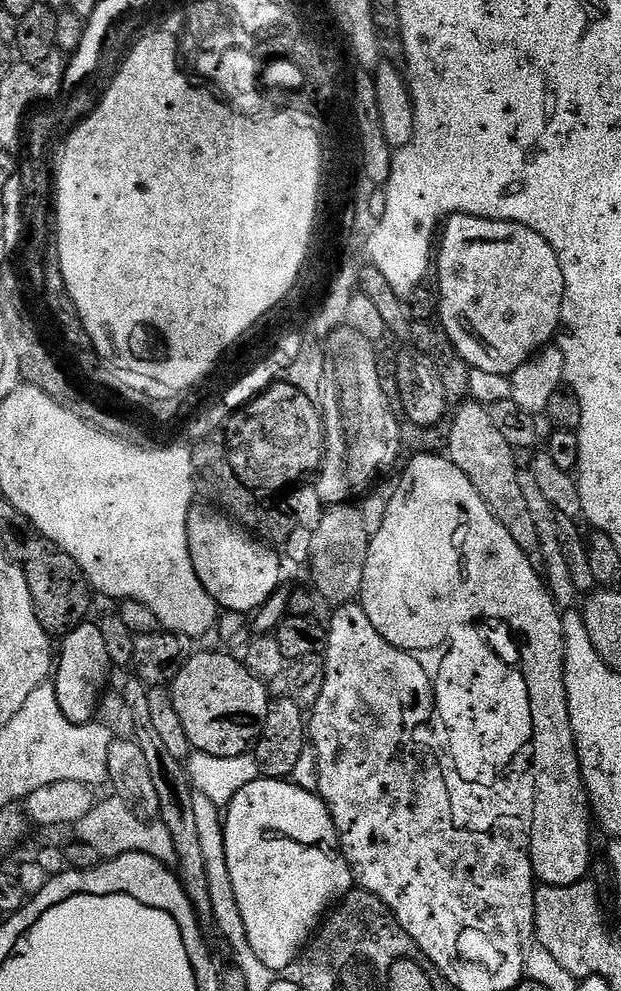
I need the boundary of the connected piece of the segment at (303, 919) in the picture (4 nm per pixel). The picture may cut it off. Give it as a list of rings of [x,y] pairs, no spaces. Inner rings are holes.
[[[288,778],[254,780],[234,794],[222,816],[224,857],[228,867],[226,874],[232,883],[232,893],[238,902],[238,910],[242,914],[246,938],[254,954],[265,963],[269,973],[280,972],[291,964],[293,967],[302,949],[317,931],[317,921],[354,888],[352,871],[338,843],[336,824],[324,800],[315,791],[311,789],[308,791],[291,784],[292,782]],[[306,826],[312,828],[312,838],[320,836],[320,842],[306,842],[306,838],[294,840],[290,832],[284,832],[284,828],[306,828]]]

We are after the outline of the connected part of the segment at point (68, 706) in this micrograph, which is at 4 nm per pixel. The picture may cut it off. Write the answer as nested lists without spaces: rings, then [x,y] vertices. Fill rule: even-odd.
[[[85,622],[67,633],[63,641],[65,644],[61,648],[59,645],[58,659],[54,664],[56,697],[62,714],[66,714],[66,718],[74,724],[91,724],[95,717],[92,715],[96,710],[98,712],[98,705],[102,700],[100,691],[104,688],[104,679],[108,676],[110,666],[110,659],[104,653],[105,640],[104,642],[103,640],[103,630],[96,624]]]

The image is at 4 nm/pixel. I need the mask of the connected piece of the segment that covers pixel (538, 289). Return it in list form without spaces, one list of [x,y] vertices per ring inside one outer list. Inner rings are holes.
[[[454,220],[452,226],[456,230],[466,230],[466,234],[472,238],[472,246],[468,244],[462,244],[460,240],[460,234],[456,232],[450,232],[448,234],[448,240],[444,244],[444,255],[442,255],[442,262],[440,262],[441,271],[441,288],[443,288],[443,312],[444,312],[444,324],[448,324],[453,333],[461,338],[471,338],[472,344],[472,354],[465,355],[465,363],[467,367],[477,368],[480,371],[485,371],[486,374],[496,374],[504,377],[511,377],[513,372],[518,371],[518,369],[525,367],[529,363],[528,360],[548,339],[553,339],[554,336],[554,317],[557,315],[558,308],[554,303],[554,296],[552,300],[552,284],[548,281],[548,276],[555,277],[558,272],[558,265],[556,262],[556,255],[552,253],[552,247],[547,244],[544,239],[541,238],[538,233],[534,230],[530,230],[526,226],[521,224],[516,224],[513,228],[508,228],[508,224],[484,224],[483,220]],[[460,258],[474,258],[474,266],[466,266],[466,286],[458,280],[460,272],[458,272],[458,264],[460,264]]]

